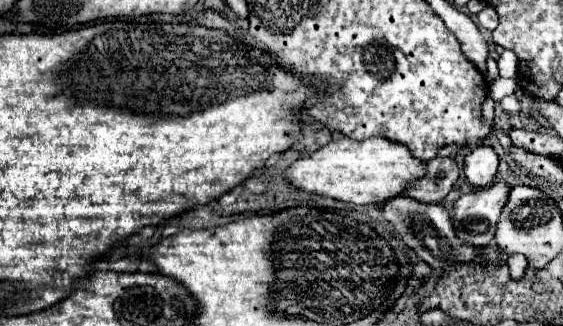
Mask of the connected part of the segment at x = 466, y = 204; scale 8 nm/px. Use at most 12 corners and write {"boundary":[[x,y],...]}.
{"boundary":[[504,181],[462,195],[454,229],[464,243],[492,245],[512,187]]}

